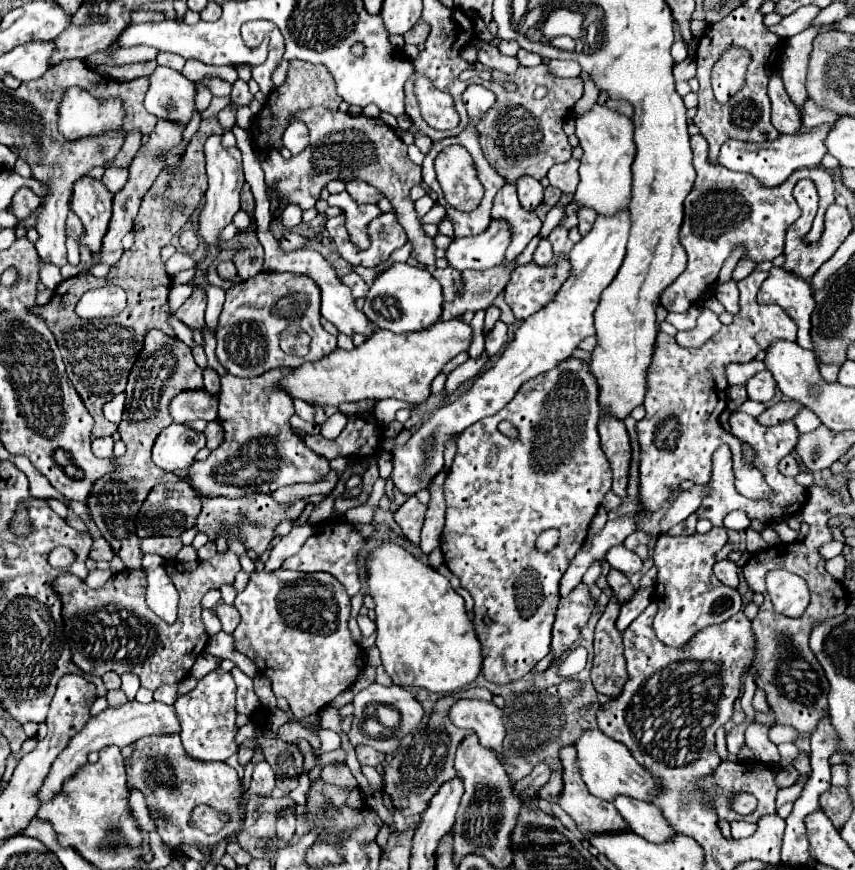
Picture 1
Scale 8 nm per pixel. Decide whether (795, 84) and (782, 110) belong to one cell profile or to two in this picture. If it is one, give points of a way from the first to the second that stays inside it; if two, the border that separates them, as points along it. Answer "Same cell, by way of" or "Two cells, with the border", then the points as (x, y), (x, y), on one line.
Two cells, with the border (778, 69), (787, 94), (791, 97), (792, 105), (795, 105), (796, 109), (799, 109), (800, 115), (803, 116)

